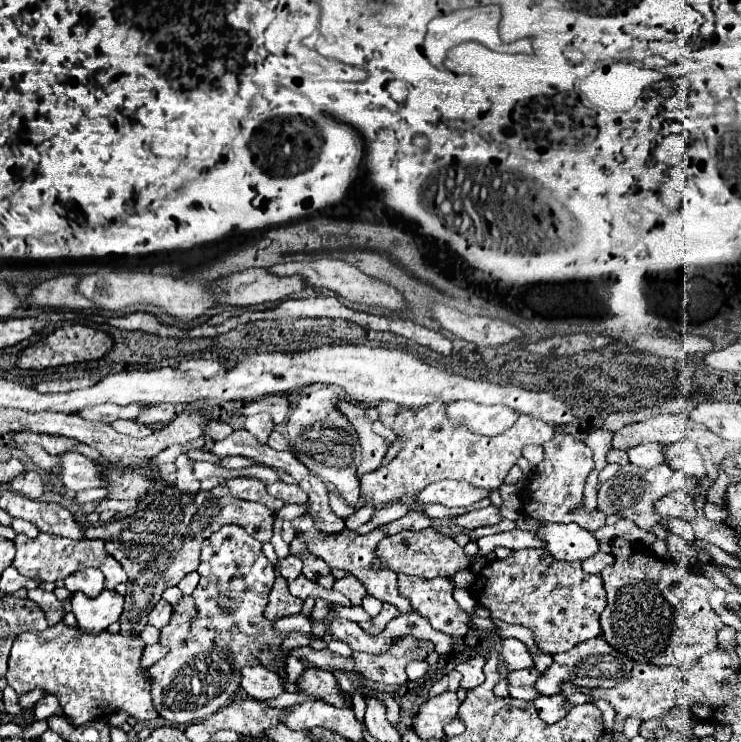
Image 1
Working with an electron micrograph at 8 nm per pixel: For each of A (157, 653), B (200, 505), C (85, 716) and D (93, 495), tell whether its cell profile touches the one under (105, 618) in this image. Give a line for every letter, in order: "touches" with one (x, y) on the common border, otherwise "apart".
A: apart
B: touches (122, 608)
C: touches (88, 632)
D: apart

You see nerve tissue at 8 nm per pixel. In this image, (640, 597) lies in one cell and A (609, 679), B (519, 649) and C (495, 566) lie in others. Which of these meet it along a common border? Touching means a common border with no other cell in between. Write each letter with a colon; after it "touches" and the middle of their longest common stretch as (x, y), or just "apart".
A: touches (615, 649)
B: apart
C: touches (605, 603)

